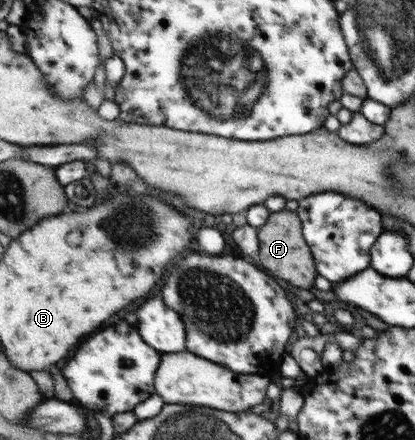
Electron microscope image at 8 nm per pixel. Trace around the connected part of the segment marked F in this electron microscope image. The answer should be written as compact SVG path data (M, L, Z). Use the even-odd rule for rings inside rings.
M278 211L269 214L267 221L257 231L258 252L256 259L277 278L293 284L296 288L311 288L315 278L316 266L311 262L308 243L303 239L303 228L300 218L293 211Z

